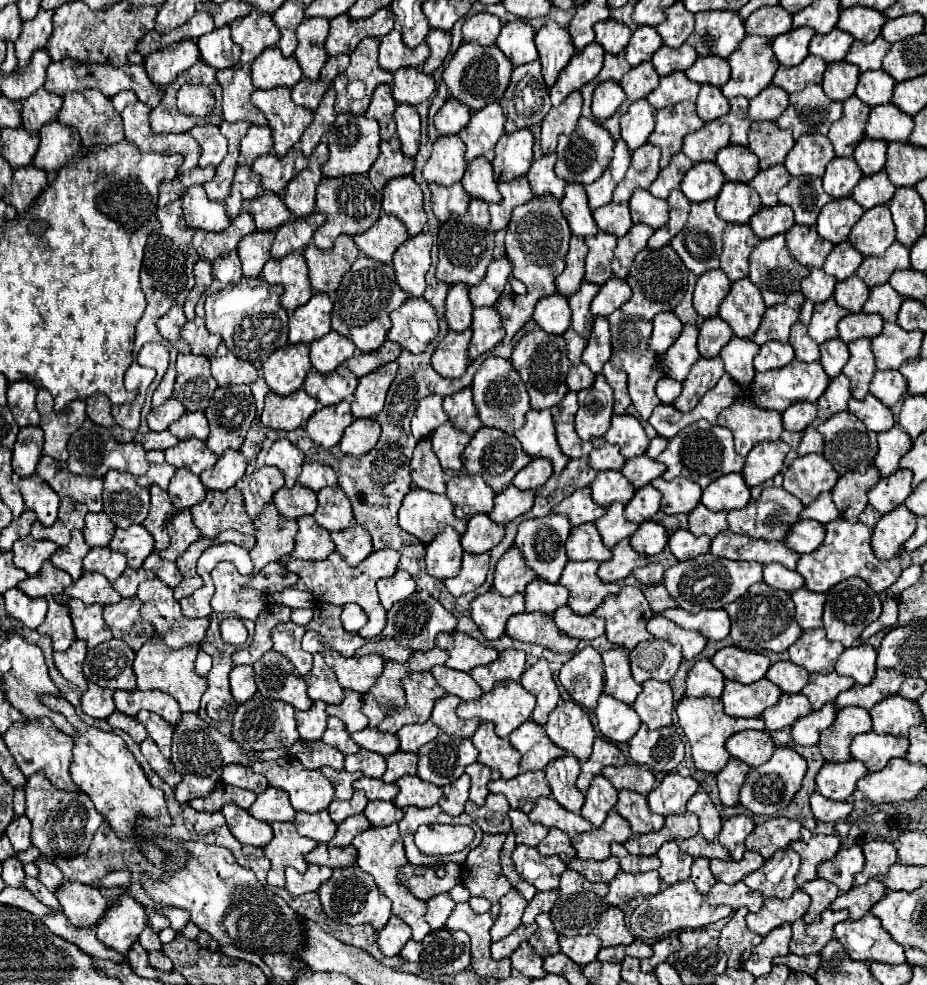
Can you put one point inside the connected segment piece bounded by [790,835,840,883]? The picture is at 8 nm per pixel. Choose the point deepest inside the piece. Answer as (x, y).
(820, 847)

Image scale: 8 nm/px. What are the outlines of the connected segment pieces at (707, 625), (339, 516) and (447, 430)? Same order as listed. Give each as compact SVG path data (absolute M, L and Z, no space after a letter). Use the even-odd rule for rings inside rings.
M674 607L674 609L664 609L660 615L668 617L682 629L700 631L710 641L722 641L730 633L730 619L724 609L708 609L696 615L690 615L684 609Z
M328 487L318 493L318 509L314 519L328 531L344 531L354 523L350 501L340 487Z
M444 423L442 427L438 427L438 431L432 435L432 447L436 457L440 459L442 469L450 469L450 471L462 469L460 455L468 445L468 441L470 437L450 427L450 423Z

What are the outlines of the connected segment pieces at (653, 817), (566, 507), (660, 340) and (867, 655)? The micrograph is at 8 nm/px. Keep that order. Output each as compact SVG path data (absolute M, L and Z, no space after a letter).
M620 791L618 803L616 803L616 811L618 811L624 819L630 821L632 831L634 831L636 835L660 831L662 825L664 825L664 817L652 813L652 811L648 809L646 795L640 795L640 793Z
M584 487L584 489L578 489L576 493L572 493L570 497L566 497L562 503L558 503L552 511L556 513L564 513L568 515L570 523L574 527L582 525L582 523L594 523L598 517L602 517L606 513L604 507L600 507L598 503L592 501L590 497L590 489Z
M660 313L660 315L656 315L656 319L652 323L654 323L654 331L648 341L648 347L650 347L650 351L662 355L678 339L678 335L682 331L682 323L674 313Z
M868 643L846 649L836 663L836 671L852 677L858 685L868 685L876 671L876 649Z

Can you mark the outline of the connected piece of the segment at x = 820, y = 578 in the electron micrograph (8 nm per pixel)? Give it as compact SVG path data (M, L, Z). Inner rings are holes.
M836 519L836 521L826 525L826 539L822 541L822 545L816 551L800 557L796 571L804 577L806 587L810 591L816 591L816 593L826 593L832 585L848 579L852 575L864 577L868 583L876 583L876 587L880 589L880 591L876 589L876 593L882 593L910 565L910 555L906 551L900 551L900 559L892 559L892 561L880 563L874 557L874 553L872 553L870 537L872 537L872 531L864 523L860 523L860 521L852 523L848 519ZM868 563L872 563L872 565L876 563L876 571L868 569Z

